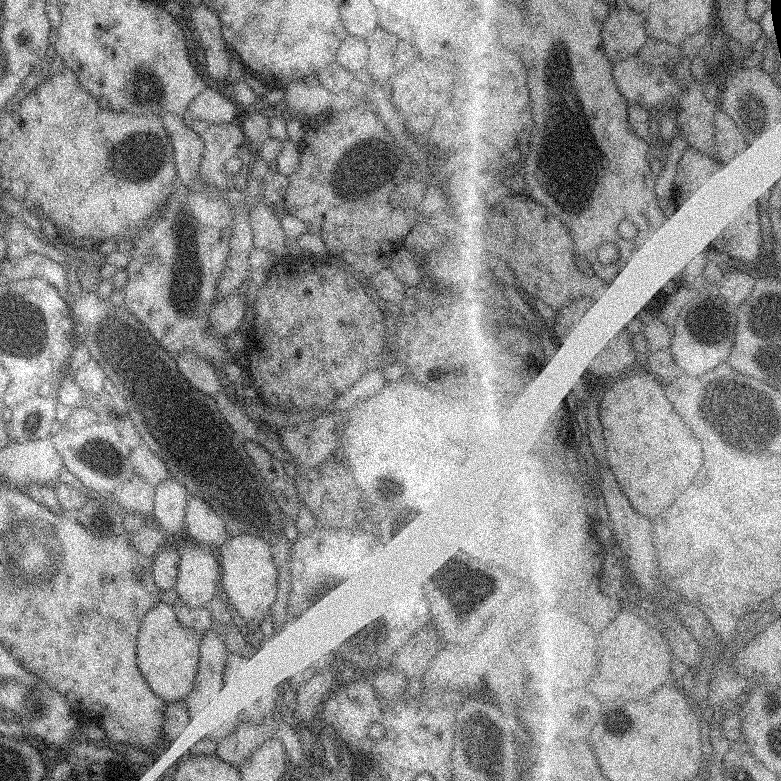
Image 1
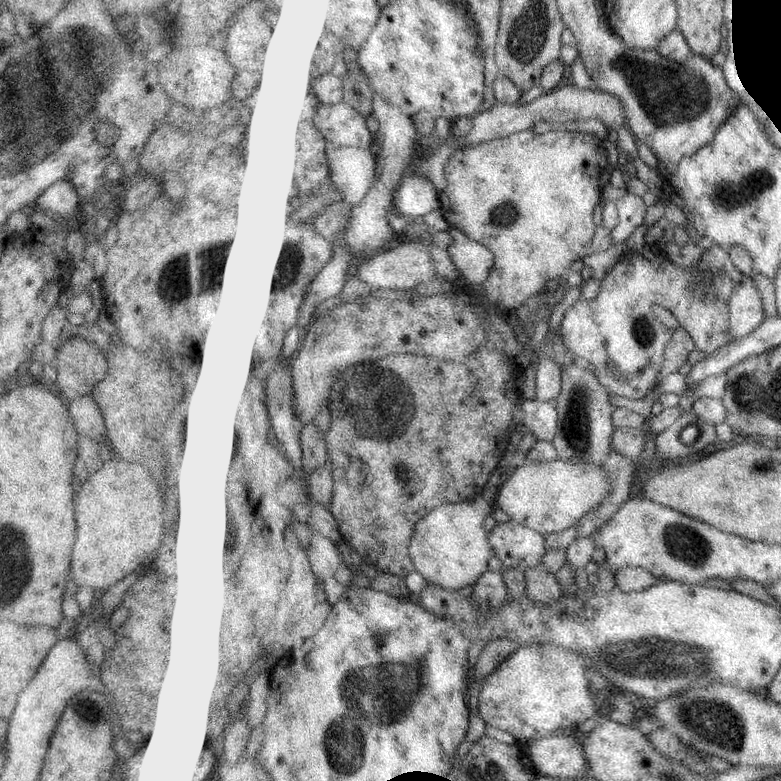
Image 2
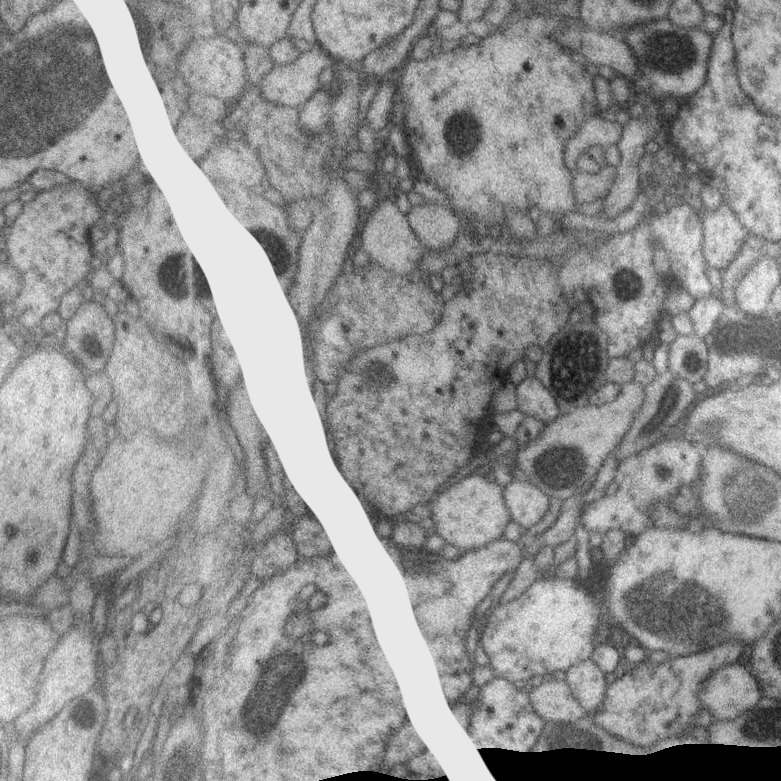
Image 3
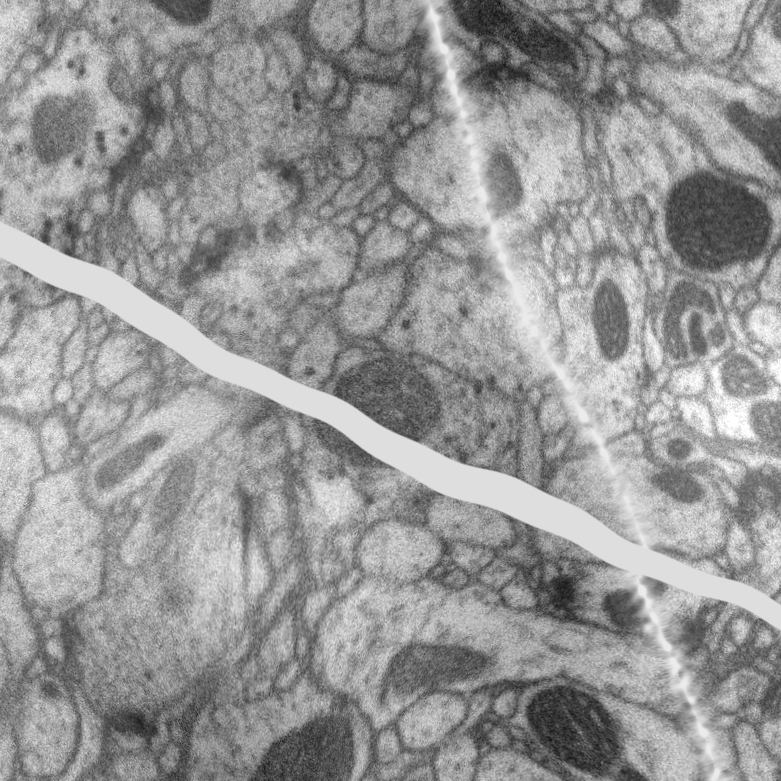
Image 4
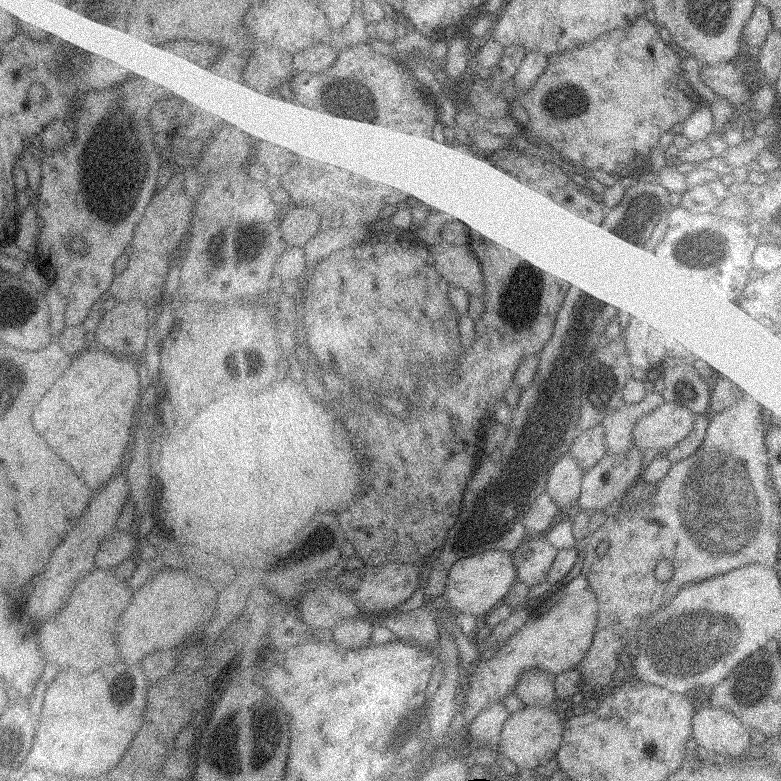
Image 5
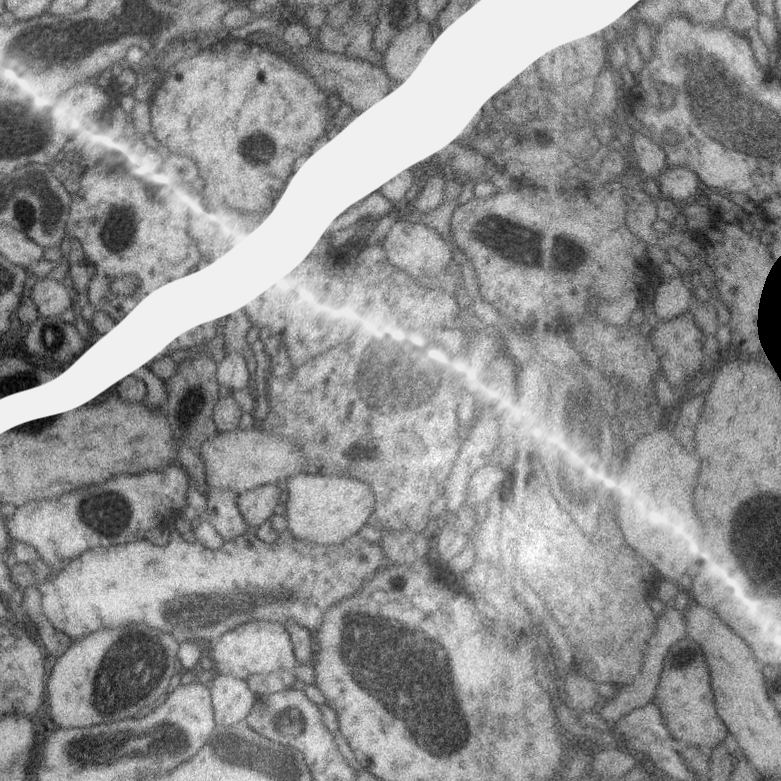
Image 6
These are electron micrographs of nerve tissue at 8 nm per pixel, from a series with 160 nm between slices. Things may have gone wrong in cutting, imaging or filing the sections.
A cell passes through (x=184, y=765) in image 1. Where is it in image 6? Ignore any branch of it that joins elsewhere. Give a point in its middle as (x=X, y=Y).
(x=230, y=698)

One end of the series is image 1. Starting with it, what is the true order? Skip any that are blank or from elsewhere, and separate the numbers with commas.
1, 5, 3, 2, 6, 4

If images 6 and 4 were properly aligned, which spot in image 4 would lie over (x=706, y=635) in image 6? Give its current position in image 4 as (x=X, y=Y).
(x=38, y=668)

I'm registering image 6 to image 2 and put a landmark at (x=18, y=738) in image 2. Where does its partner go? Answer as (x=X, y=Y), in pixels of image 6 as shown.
(x=745, y=683)

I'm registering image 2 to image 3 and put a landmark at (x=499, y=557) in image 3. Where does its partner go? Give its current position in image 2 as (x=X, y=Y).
(x=495, y=603)

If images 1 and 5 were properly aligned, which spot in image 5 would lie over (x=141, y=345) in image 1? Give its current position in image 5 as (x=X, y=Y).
(x=570, y=320)

